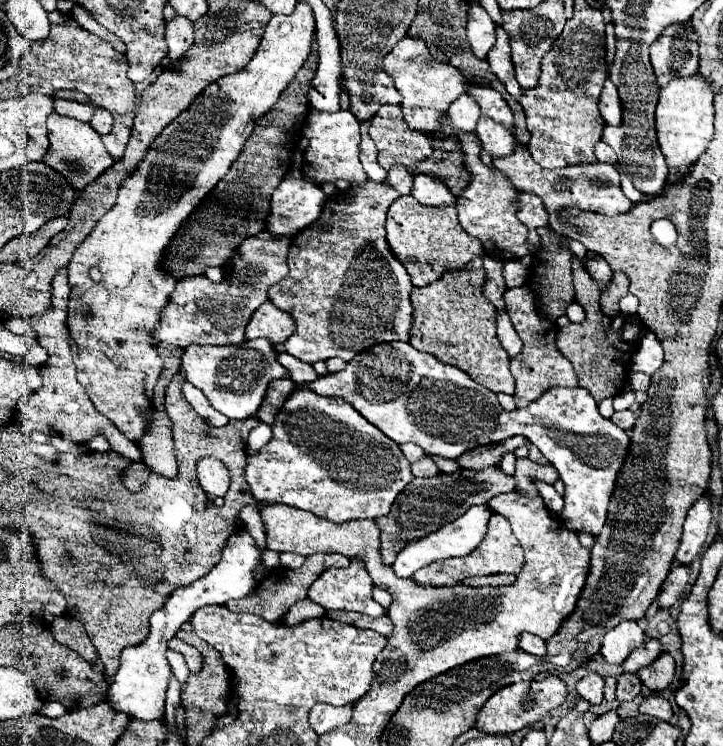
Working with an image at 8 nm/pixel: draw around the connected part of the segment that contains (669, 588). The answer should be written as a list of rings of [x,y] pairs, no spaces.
[[[673,566],[671,572],[667,574],[665,582],[661,584],[659,596],[657,596],[657,604],[661,610],[667,610],[671,606],[675,606],[679,602],[679,598],[685,592],[687,586],[687,578],[689,578],[689,568],[687,566]]]

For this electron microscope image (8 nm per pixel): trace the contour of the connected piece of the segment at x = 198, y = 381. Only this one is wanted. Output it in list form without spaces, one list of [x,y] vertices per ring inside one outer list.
[[[265,338],[244,340],[242,347],[241,344],[227,346],[195,346],[193,344],[181,356],[181,372],[185,374],[185,380],[189,380],[195,388],[199,388],[205,394],[205,398],[209,400],[209,404],[215,410],[219,410],[221,414],[225,414],[231,420],[245,420],[245,418],[255,416],[255,410],[261,406],[263,394],[265,394],[269,382],[275,378],[287,376],[283,366],[277,364],[277,360],[275,360],[273,345]]]

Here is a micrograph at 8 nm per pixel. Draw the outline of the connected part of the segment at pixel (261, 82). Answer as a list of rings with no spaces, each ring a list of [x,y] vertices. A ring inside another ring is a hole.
[[[299,2],[295,12],[289,16],[273,16],[251,62],[243,70],[209,84],[193,100],[193,104],[183,110],[179,118],[175,118],[169,126],[165,126],[159,138],[153,140],[133,174],[121,184],[115,206],[77,246],[69,262],[69,344],[77,366],[77,380],[87,390],[87,396],[97,412],[107,416],[133,442],[139,442],[145,432],[145,418],[139,414],[139,410],[151,406],[153,388],[163,370],[163,360],[151,344],[151,330],[159,322],[161,310],[177,286],[177,280],[167,276],[159,268],[159,262],[163,260],[161,252],[169,244],[173,234],[181,228],[183,220],[193,212],[193,208],[227,174],[231,162],[239,156],[245,140],[253,132],[255,120],[271,110],[279,94],[299,72],[309,56],[313,34],[315,18],[305,2]],[[91,266],[97,266],[101,270],[101,282],[93,282],[89,278]]]

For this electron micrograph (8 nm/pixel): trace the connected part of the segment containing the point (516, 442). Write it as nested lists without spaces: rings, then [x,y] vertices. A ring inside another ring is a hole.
[[[513,436],[505,442],[497,442],[497,444],[489,444],[489,446],[477,446],[473,450],[469,450],[467,454],[461,454],[461,458],[457,458],[455,462],[461,468],[483,470],[485,466],[497,466],[499,460],[503,458],[503,454],[513,452],[517,446],[523,446],[523,444],[527,444],[527,438]]]

